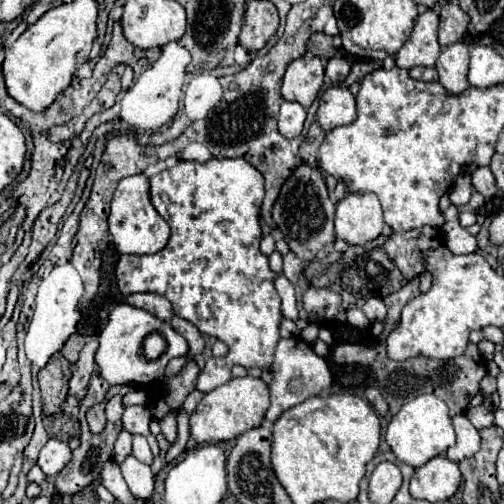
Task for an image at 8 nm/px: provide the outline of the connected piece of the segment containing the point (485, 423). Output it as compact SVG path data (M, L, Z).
M484 406L470 408L470 410L466 412L466 416L468 416L470 422L474 424L474 428L478 428L478 430L488 428L488 426L494 424L494 414L492 414L488 408L484 408Z

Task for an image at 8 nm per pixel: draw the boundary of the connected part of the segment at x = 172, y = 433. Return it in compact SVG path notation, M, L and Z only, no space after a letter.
M168 414L166 418L160 420L160 426L162 426L162 434L166 436L168 442L174 442L178 432L176 432L176 416L174 414Z

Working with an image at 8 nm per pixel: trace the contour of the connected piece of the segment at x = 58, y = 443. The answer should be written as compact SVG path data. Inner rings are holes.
M50 438L44 444L44 448L40 450L38 466L44 470L46 476L56 476L70 460L72 460L72 450L70 450L68 442Z

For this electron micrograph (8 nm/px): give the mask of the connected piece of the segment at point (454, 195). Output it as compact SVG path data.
M468 176L456 178L456 182L452 184L452 190L450 190L450 200L452 200L452 204L456 204L456 206L466 204L466 202L470 200L470 190L472 190L472 186L470 186Z

